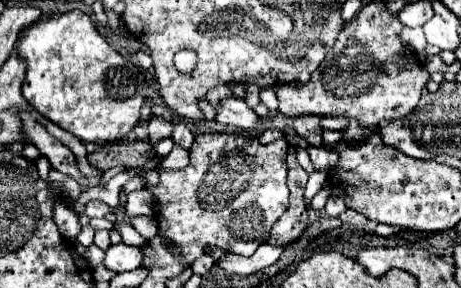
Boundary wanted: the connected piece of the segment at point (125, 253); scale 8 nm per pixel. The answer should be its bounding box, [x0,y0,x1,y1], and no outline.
[103,244,141,272]

